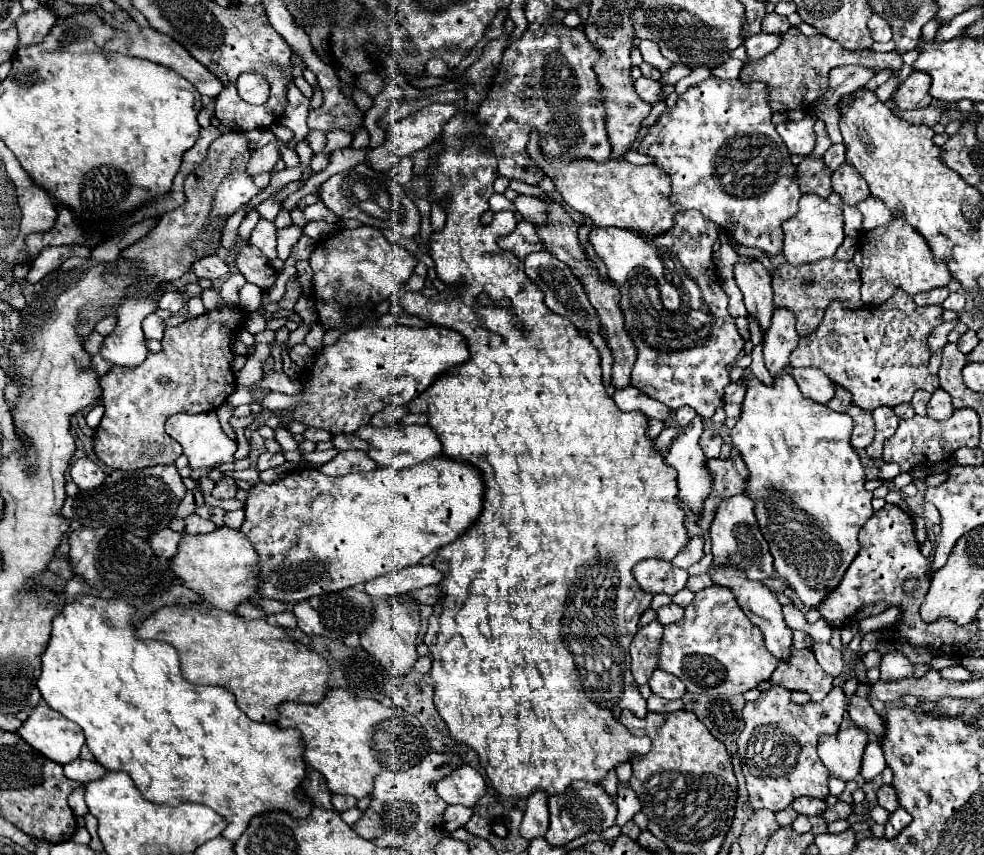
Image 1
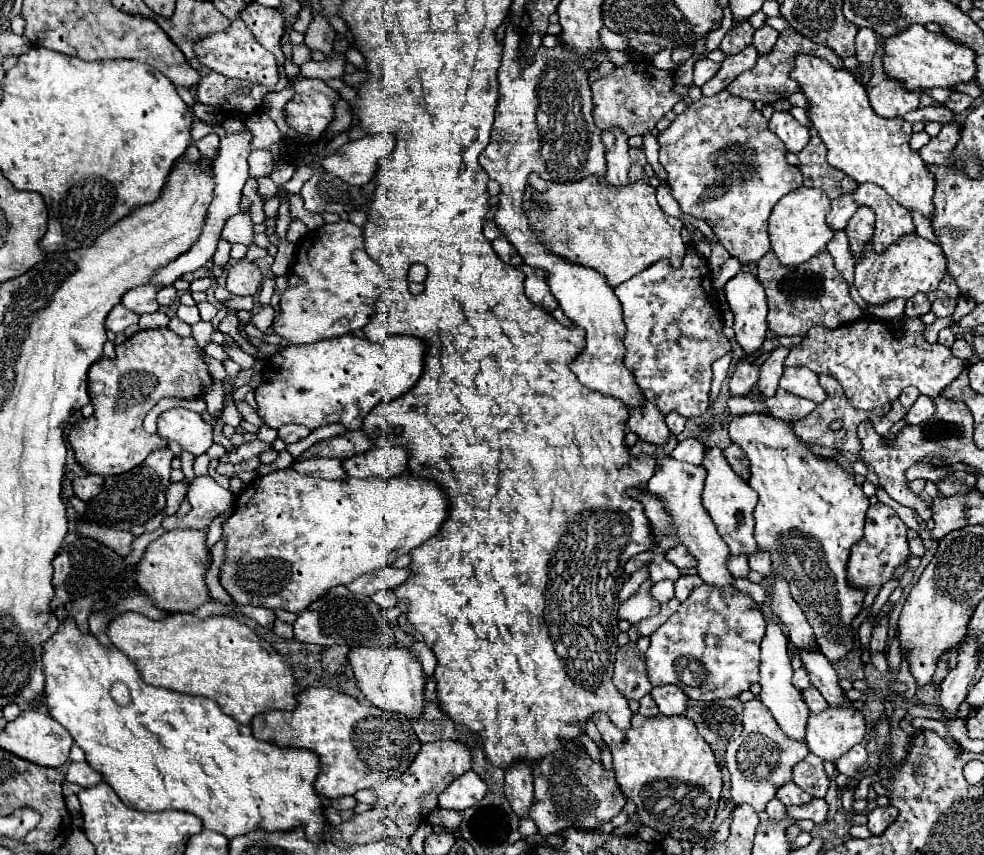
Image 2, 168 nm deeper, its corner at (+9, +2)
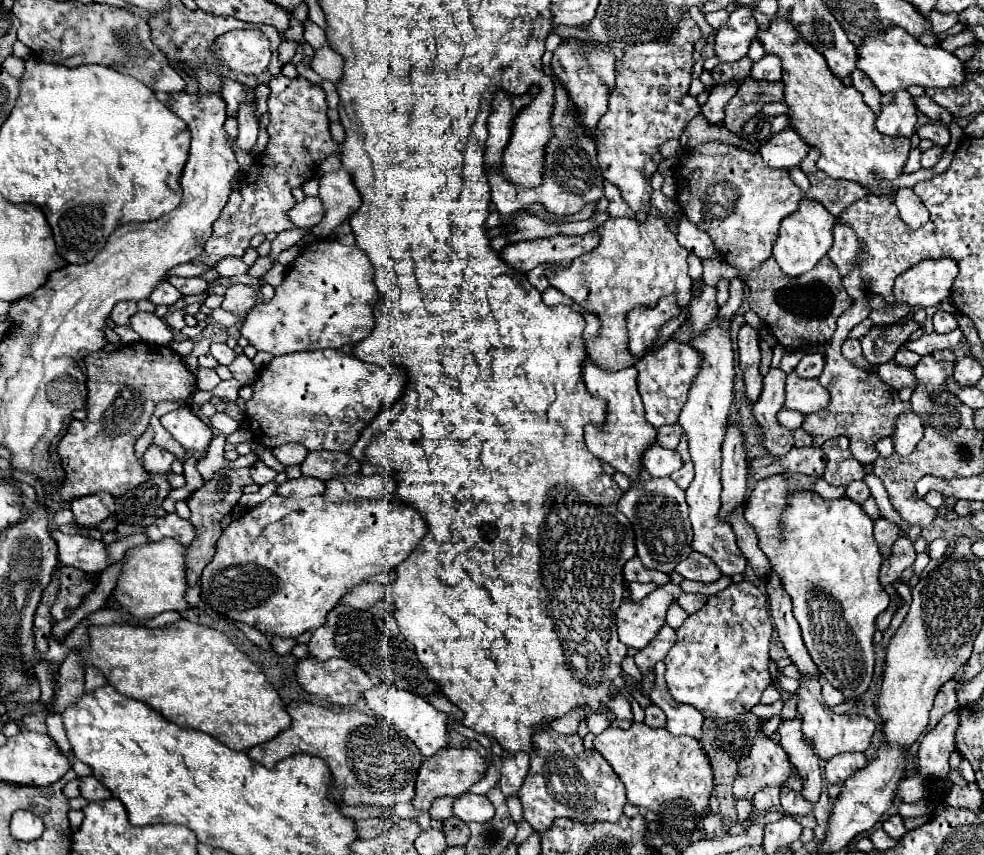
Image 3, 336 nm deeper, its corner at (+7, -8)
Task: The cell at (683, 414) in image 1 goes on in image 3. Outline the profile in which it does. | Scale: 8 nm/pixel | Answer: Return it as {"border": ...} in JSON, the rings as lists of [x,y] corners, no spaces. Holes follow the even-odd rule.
{"border":[[[672,424],[672,426],[662,426],[658,430],[658,442],[662,446],[668,446],[668,448],[676,448],[680,438],[682,438],[684,430],[680,430],[680,424]]]}

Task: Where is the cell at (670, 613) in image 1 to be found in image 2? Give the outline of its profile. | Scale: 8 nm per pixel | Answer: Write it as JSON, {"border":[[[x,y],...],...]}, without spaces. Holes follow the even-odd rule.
{"border":[[[646,580],[638,592],[634,596],[630,596],[618,610],[618,616],[620,620],[628,620],[630,624],[636,624],[644,618],[650,618],[650,616],[656,616],[660,612],[660,602],[652,598],[650,594],[650,588],[652,588],[652,580]]]}

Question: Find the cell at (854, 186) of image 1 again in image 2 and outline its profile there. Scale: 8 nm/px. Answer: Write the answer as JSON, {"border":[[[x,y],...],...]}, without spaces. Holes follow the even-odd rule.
{"border":[[[846,194],[846,196],[838,198],[838,200],[832,200],[832,210],[830,210],[826,220],[828,220],[830,228],[834,228],[834,232],[846,230],[846,224],[854,216],[856,210],[858,210],[858,206],[856,206],[852,194]]]}

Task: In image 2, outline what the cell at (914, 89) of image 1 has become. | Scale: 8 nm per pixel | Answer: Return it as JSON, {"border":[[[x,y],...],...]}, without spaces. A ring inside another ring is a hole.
{"border":[[[882,80],[878,86],[868,88],[868,98],[878,116],[896,118],[918,108],[920,92],[906,90],[896,80]]]}

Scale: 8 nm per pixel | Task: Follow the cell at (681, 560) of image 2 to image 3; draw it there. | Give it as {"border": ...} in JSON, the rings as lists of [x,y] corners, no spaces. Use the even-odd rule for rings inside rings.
{"border":[[[692,552],[686,560],[682,560],[676,566],[676,572],[686,580],[698,580],[698,582],[714,582],[722,576],[718,566],[712,562],[712,558],[700,552]]]}

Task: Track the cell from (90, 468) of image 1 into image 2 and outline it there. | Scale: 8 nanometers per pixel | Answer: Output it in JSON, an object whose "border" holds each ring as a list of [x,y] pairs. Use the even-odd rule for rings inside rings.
{"border":[[[86,474],[84,478],[72,480],[74,494],[80,500],[92,500],[94,496],[98,496],[98,492],[102,490],[102,484],[104,484],[104,478],[102,476],[96,476],[96,474]]]}

